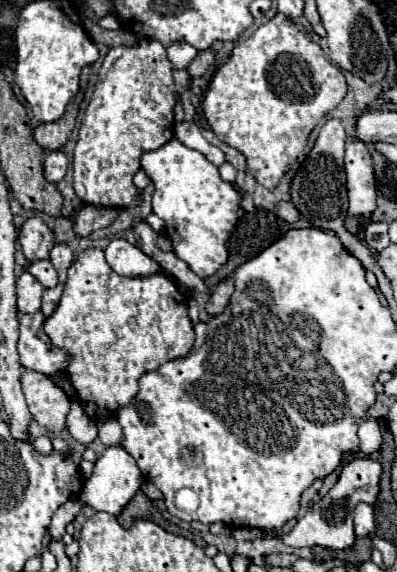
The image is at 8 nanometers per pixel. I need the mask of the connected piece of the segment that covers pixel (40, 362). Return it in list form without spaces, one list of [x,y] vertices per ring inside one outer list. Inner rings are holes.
[[[41,311],[34,315],[17,313],[17,319],[19,319],[17,351],[21,355],[21,365],[45,375],[63,373],[65,367],[69,365],[69,353],[37,337],[37,332],[45,321]]]

